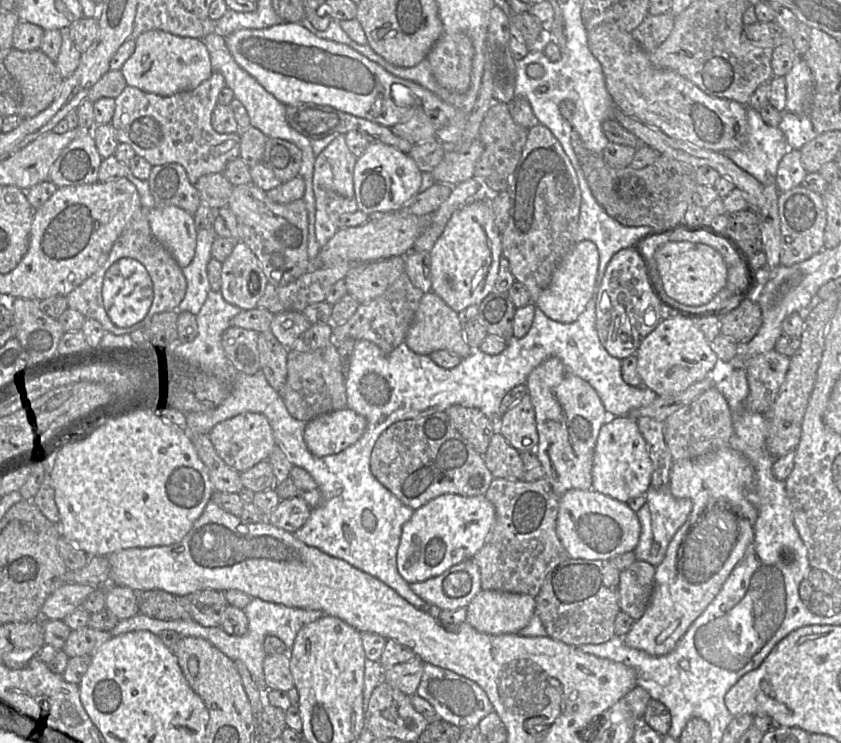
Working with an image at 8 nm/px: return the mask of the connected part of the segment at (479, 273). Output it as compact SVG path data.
M472 200L456 210L443 233L430 251L431 292L441 297L454 311L461 312L469 306L479 305L493 291L502 258L501 234L495 225L495 216L489 201Z

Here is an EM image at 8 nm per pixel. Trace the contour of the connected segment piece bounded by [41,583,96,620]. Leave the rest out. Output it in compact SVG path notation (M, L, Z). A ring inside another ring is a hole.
M77 583L63 584L45 600L41 608L41 617L49 620L63 620L80 607L95 588Z

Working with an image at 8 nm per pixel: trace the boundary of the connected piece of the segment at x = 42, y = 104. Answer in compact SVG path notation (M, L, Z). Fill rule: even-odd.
M12 49L3 63L20 88L22 102L19 116L22 119L30 119L36 116L48 108L57 97L64 79L55 61L51 60L40 49L34 51Z

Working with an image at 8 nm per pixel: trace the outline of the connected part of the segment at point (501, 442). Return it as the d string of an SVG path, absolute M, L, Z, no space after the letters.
M495 432L483 457L494 478L522 479L525 468L521 453L501 433Z

